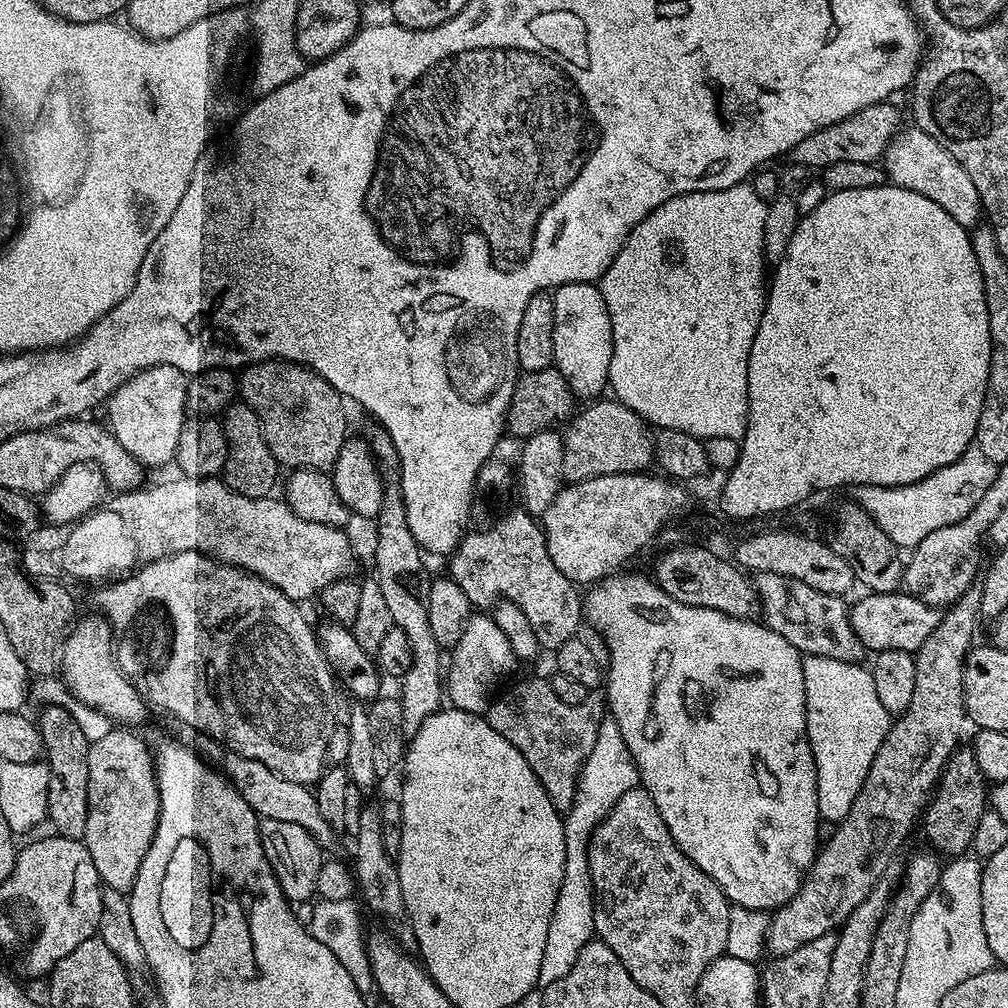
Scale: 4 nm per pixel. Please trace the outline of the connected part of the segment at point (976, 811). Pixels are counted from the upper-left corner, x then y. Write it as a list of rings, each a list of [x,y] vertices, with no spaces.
[[[957,747],[952,757],[944,763],[944,771],[922,813],[924,836],[933,844],[929,845],[941,857],[963,857],[971,849],[978,818],[982,818],[989,800],[990,788],[982,770],[978,770],[978,758],[974,758],[971,747]]]

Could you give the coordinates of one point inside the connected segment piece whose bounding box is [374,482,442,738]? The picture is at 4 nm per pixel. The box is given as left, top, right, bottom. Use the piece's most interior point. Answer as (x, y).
(400, 571)

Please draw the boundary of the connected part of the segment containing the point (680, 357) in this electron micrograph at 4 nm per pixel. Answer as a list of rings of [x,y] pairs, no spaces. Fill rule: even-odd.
[[[751,183],[735,184],[726,190],[709,192],[691,192],[670,198],[662,202],[626,238],[618,258],[610,262],[610,270],[601,276],[598,287],[605,299],[609,311],[610,325],[613,326],[613,358],[610,359],[610,392],[630,410],[634,410],[649,425],[670,432],[685,432],[705,442],[716,440],[733,440],[739,442],[744,438],[748,425],[748,359],[754,334],[758,334],[758,322],[762,322],[764,301],[766,299],[766,272],[764,276],[764,220],[768,217],[768,204],[758,194],[754,194]]]

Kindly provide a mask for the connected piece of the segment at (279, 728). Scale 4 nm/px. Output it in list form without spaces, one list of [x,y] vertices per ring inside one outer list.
[[[179,552],[173,556],[167,556],[161,560],[155,560],[145,564],[143,568],[125,575],[122,580],[113,580],[97,587],[92,596],[92,600],[101,608],[103,619],[112,626],[113,629],[123,630],[134,622],[137,614],[142,614],[144,604],[164,604],[168,612],[172,612],[172,620],[176,620],[176,652],[172,652],[172,661],[169,662],[167,670],[157,678],[150,686],[147,695],[151,703],[157,704],[160,708],[165,708],[172,716],[177,716],[184,724],[189,724],[192,728],[197,728],[197,733],[212,737],[225,749],[238,753],[246,758],[254,758],[254,762],[262,762],[262,766],[270,766],[282,778],[290,778],[290,782],[298,782],[305,786],[315,786],[320,777],[326,771],[326,746],[330,742],[330,734],[334,734],[337,728],[336,715],[334,714],[334,694],[338,691],[337,681],[334,673],[328,667],[327,660],[324,659],[323,652],[320,651],[317,633],[314,628],[308,625],[306,617],[300,613],[301,605],[282,594],[270,582],[258,578],[252,572],[244,572],[240,568],[234,568],[231,564],[222,564],[218,560],[213,560],[211,556],[203,556],[201,552]]]

